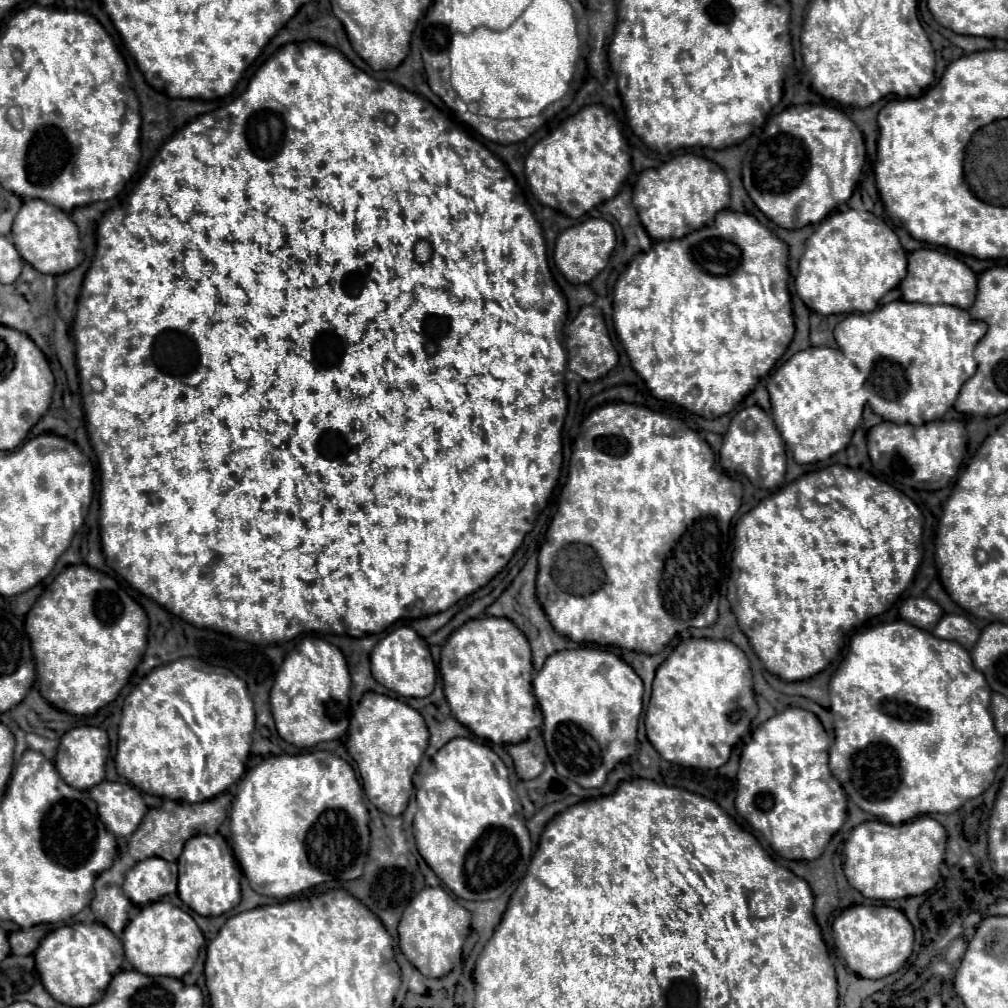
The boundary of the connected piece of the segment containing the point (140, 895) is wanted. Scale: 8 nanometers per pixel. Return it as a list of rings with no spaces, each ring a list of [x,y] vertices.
[[[145,858],[137,862],[123,882],[125,896],[137,904],[145,906],[157,902],[161,896],[173,894],[177,890],[177,862],[167,862],[163,858]]]

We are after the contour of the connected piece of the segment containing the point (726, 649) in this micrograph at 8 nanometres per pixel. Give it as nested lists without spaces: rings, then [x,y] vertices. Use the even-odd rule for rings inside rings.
[[[682,640],[657,668],[645,714],[647,738],[669,762],[689,768],[719,768],[757,716],[749,660],[729,640]]]

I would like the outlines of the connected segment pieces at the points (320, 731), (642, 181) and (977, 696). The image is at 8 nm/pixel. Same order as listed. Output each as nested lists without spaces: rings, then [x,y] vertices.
[[[305,637],[297,648],[285,658],[283,666],[277,672],[275,684],[271,688],[271,712],[277,724],[279,736],[295,746],[309,748],[315,746],[317,742],[327,742],[327,740],[337,740],[345,734],[349,726],[349,690],[351,688],[351,676],[347,662],[341,654],[341,650],[324,639],[319,637]]]
[[[681,154],[659,168],[649,168],[639,174],[633,194],[633,204],[641,224],[653,240],[683,238],[685,234],[709,224],[719,210],[729,208],[729,180],[721,166],[695,156]]]
[[[897,619],[889,623],[882,623],[867,632],[855,634],[851,638],[849,652],[847,652],[845,660],[841,662],[839,670],[831,678],[829,689],[830,711],[833,715],[837,715],[834,717],[835,744],[829,750],[829,768],[831,768],[833,776],[841,782],[847,796],[861,810],[871,812],[873,816],[877,816],[889,824],[903,824],[903,822],[909,822],[921,814],[955,812],[967,800],[977,798],[985,792],[985,788],[993,782],[993,770],[999,766],[999,762],[1003,762],[1003,738],[997,734],[995,724],[993,724],[993,716],[989,710],[991,688],[987,686],[987,680],[983,678],[983,674],[979,674],[979,670],[973,668],[969,652],[963,650],[963,646],[959,646],[957,642],[935,638],[933,634],[929,634],[917,626],[911,626],[905,620]]]

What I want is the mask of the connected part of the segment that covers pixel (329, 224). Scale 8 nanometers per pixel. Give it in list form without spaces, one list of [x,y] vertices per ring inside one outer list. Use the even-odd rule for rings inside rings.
[[[291,42],[291,44],[285,44],[285,46],[281,46],[281,48],[279,48],[279,50],[277,50],[277,52],[275,52],[275,54],[273,54],[273,56],[271,56],[271,57],[270,57],[270,58],[269,58],[269,59],[268,59],[268,60],[267,60],[267,61],[266,61],[266,62],[265,62],[265,63],[264,63],[264,64],[263,64],[263,65],[262,65],[262,66],[261,66],[261,67],[260,67],[260,69],[259,69],[259,72],[257,72],[257,74],[255,74],[255,76],[253,76],[253,80],[251,80],[251,82],[249,82],[249,86],[247,86],[247,90],[245,90],[245,94],[241,94],[241,95],[240,95],[240,96],[239,96],[239,98],[235,98],[235,99],[234,99],[234,100],[233,100],[233,102],[229,102],[229,104],[227,104],[227,106],[221,106],[221,108],[217,108],[217,110],[213,110],[213,112],[209,112],[209,114],[203,114],[203,116],[199,116],[199,118],[195,118],[195,120],[193,120],[193,122],[189,122],[189,124],[187,124],[187,126],[185,126],[185,128],[181,128],[181,130],[179,130],[179,132],[177,132],[177,134],[175,134],[175,135],[173,135],[173,136],[172,136],[172,137],[171,137],[171,140],[167,140],[167,141],[166,141],[166,142],[164,142],[164,143],[163,143],[163,146],[161,146],[161,150],[159,150],[159,154],[157,154],[157,156],[155,156],[155,158],[153,158],[153,162],[151,162],[151,168],[149,168],[149,170],[147,170],[147,174],[145,174],[145,176],[142,176],[142,177],[141,177],[141,179],[140,179],[140,180],[139,180],[139,181],[138,181],[138,183],[137,183],[137,186],[136,186],[136,187],[135,187],[135,188],[134,188],[134,190],[133,190],[133,191],[132,191],[132,193],[131,193],[131,194],[130,194],[130,196],[129,196],[129,200],[128,200],[128,206],[127,206],[127,208],[125,208],[125,210],[121,210],[121,208],[119,208],[119,210],[114,210],[114,209],[111,209],[111,212],[107,212],[107,214],[105,214],[105,216],[103,216],[103,218],[101,218],[101,222],[99,222],[99,228],[97,228],[97,252],[95,252],[95,260],[93,260],[93,264],[91,264],[91,268],[89,268],[89,270],[87,270],[87,274],[85,274],[85,280],[83,280],[83,288],[81,288],[81,296],[79,296],[79,302],[77,302],[77,314],[75,314],[75,324],[73,324],[73,340],[75,340],[75,350],[77,350],[77,368],[79,368],[79,380],[80,380],[80,389],[81,389],[81,397],[82,397],[82,406],[83,406],[83,410],[85,410],[85,418],[87,418],[87,432],[89,432],[89,440],[91,440],[91,446],[93,446],[93,450],[95,450],[95,454],[97,454],[97,458],[99,458],[99,464],[101,464],[101,470],[103,470],[103,480],[101,480],[101,510],[99,510],[99,522],[101,522],[101,544],[103,544],[103,554],[105,554],[105,560],[107,560],[107,564],[109,564],[109,566],[111,566],[111,568],[113,568],[113,570],[115,570],[115,572],[117,572],[117,574],[119,574],[119,576],[121,576],[121,578],[125,578],[125,580],[127,580],[127,582],[129,582],[129,584],[131,584],[131,586],[133,586],[133,588],[135,588],[135,590],[139,590],[139,592],[141,592],[141,594],[143,594],[143,596],[147,596],[147,598],[151,598],[151,600],[155,600],[155,602],[157,602],[157,604],[159,604],[159,606],[163,606],[163,608],[167,608],[167,610],[169,610],[169,612],[171,612],[171,614],[175,614],[175,616],[179,616],[179,618],[183,618],[183,620],[185,620],[185,622],[191,622],[191,624],[193,624],[193,626],[197,626],[197,628],[211,628],[211,630],[215,630],[215,632],[225,632],[225,634],[231,634],[231,636],[235,636],[235,638],[241,638],[241,640],[247,640],[247,642],[255,642],[255,644],[279,644],[279,642],[289,642],[289,640],[293,640],[293,638],[297,638],[297,636],[299,636],[299,634],[305,634],[305,632],[325,632],[325,634],[347,634],[347,636],[353,636],[353,638],[361,638],[361,636],[367,636],[367,634],[379,634],[379,632],[385,632],[385,630],[387,630],[387,628],[389,628],[389,626],[393,626],[393,624],[395,624],[395,622],[399,622],[399,620],[417,620],[417,618],[425,618],[425,616],[431,616],[431,614],[437,614],[437,612],[443,612],[443,610],[447,610],[447,608],[451,608],[451,606],[453,606],[453,604],[457,604],[457,602],[459,602],[459,600],[463,600],[463,598],[465,598],[465,596],[469,596],[469,594],[473,594],[473,592],[477,592],[477,590],[479,590],[479,588],[483,588],[483,586],[485,586],[485,584],[487,584],[487,582],[489,582],[489,580],[491,580],[491,578],[493,578],[493,576],[497,576],[497,574],[499,574],[499,572],[501,572],[501,570],[503,570],[503,566],[505,566],[505,564],[507,564],[507,562],[509,562],[509,560],[511,560],[511,558],[513,558],[513,554],[515,554],[515,552],[517,552],[517,548],[519,548],[519,546],[521,546],[521,542],[523,542],[523,538],[525,538],[525,536],[527,536],[527,534],[529,534],[529,532],[531,532],[531,530],[533,530],[533,526],[535,526],[535,520],[537,520],[537,516],[539,516],[539,514],[541,514],[541,512],[543,512],[543,508],[545,508],[545,506],[547,506],[547,500],[549,500],[549,496],[551,496],[551,492],[553,492],[553,490],[554,490],[554,488],[555,488],[555,486],[556,486],[556,485],[557,485],[557,484],[558,484],[558,480],[559,480],[559,477],[560,477],[560,472],[561,472],[561,462],[563,462],[563,454],[561,454],[561,432],[562,432],[562,429],[563,429],[563,425],[564,425],[564,420],[565,420],[565,416],[566,416],[566,414],[567,414],[567,407],[568,407],[568,398],[567,398],[567,393],[566,393],[566,388],[567,388],[567,385],[568,385],[568,384],[569,384],[569,383],[570,383],[570,382],[566,382],[566,383],[565,383],[565,382],[563,382],[563,372],[565,372],[565,368],[567,368],[567,354],[565,354],[565,348],[563,348],[563,344],[561,344],[561,330],[563,330],[563,324],[564,324],[564,322],[565,322],[565,314],[567,314],[567,302],[565,302],[565,296],[563,296],[563,292],[561,292],[561,290],[559,290],[559,286],[557,286],[557,284],[555,284],[555,280],[553,280],[553,276],[551,276],[551,270],[550,270],[550,268],[549,268],[549,264],[548,264],[548,258],[547,258],[547,254],[546,254],[546,245],[545,245],[545,240],[543,240],[543,232],[541,232],[541,226],[539,226],[539,224],[537,224],[537,220],[536,220],[536,219],[535,219],[535,216],[534,216],[534,215],[533,215],[533,212],[532,212],[532,210],[531,210],[531,208],[530,208],[530,207],[529,207],[529,205],[528,205],[528,204],[527,204],[527,203],[526,203],[526,201],[525,201],[525,198],[524,198],[524,195],[523,195],[523,194],[521,194],[521,193],[520,193],[520,192],[519,192],[519,188],[517,188],[517,182],[515,182],[515,178],[513,178],[513,174],[511,174],[511,172],[509,172],[509,168],[507,168],[507,166],[505,166],[505,164],[503,164],[503,162],[501,162],[501,160],[499,160],[499,158],[497,158],[497,156],[495,156],[495,154],[491,154],[491,152],[489,152],[489,150],[487,150],[487,148],[485,148],[485,146],[483,146],[483,144],[481,144],[481,142],[479,142],[479,140],[475,140],[475,138],[471,138],[471,136],[469,136],[469,134],[467,134],[467,132],[465,132],[465,130],[463,130],[463,126],[459,126],[459,124],[457,124],[457,122],[453,122],[453,120],[449,120],[449,116],[447,116],[447,114],[443,114],[443,112],[441,112],[441,111],[439,111],[439,110],[438,110],[438,109],[437,109],[437,108],[436,108],[436,107],[435,107],[435,106],[433,106],[433,104],[431,104],[431,102],[429,102],[429,100],[427,100],[427,98],[423,98],[423,96],[419,96],[419,94],[415,94],[415,92],[409,92],[409,90],[405,90],[405,88],[401,88],[401,86],[397,86],[397,84],[393,84],[393,82],[387,82],[387,80],[375,80],[375,78],[373,78],[373,76],[369,76],[369,74],[365,74],[365,72],[363,72],[363,70],[359,70],[359,68],[355,68],[355,66],[353,66],[353,64],[351,64],[351,62],[349,62],[349,60],[347,60],[347,58],[345,58],[345,56],[343,56],[343,54],[341,54],[341,52],[339,52],[339,50],[335,50],[335,48],[331,48],[331,46],[327,46],[327,44],[321,44],[321,42]],[[389,112],[393,112],[393,114],[395,114],[395,116],[397,116],[397,124],[395,124],[395,126],[393,126],[393,128],[391,128],[391,126],[387,126],[387,124],[385,124],[385,120],[383,120],[383,118],[385,118],[385,114],[389,114]],[[419,242],[425,242],[425,244],[427,244],[427,246],[429,246],[429,258],[427,258],[427,260],[419,260],[419,256],[417,256],[417,252],[415,252],[415,248],[417,248],[417,246],[419,246]],[[93,376],[99,376],[99,378],[101,378],[101,380],[103,380],[103,382],[105,382],[105,388],[103,388],[103,390],[101,390],[101,392],[95,392],[95,390],[91,390],[91,388],[89,388],[89,380],[91,380],[91,378],[93,378]],[[365,444],[367,444],[367,458],[365,458],[365,456],[363,456],[363,454],[361,454],[361,452],[363,452],[363,448],[365,448]]]

